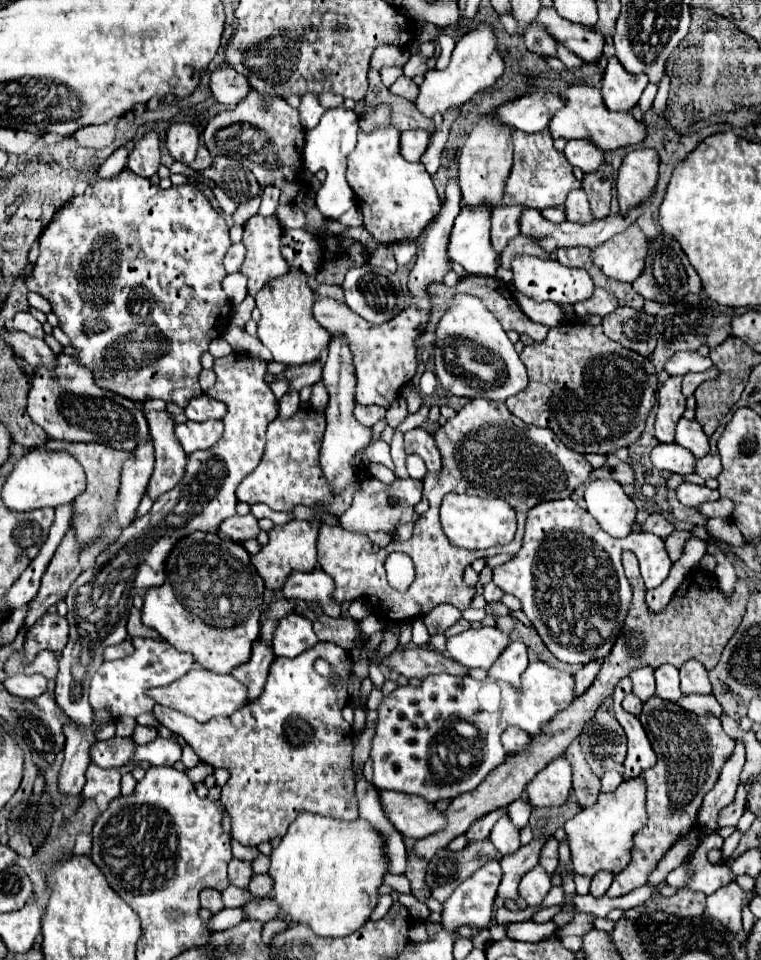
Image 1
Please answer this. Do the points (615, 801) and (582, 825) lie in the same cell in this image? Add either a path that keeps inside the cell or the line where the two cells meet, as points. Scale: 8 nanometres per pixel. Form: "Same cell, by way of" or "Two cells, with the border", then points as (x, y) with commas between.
Same cell, by way of (599, 824)

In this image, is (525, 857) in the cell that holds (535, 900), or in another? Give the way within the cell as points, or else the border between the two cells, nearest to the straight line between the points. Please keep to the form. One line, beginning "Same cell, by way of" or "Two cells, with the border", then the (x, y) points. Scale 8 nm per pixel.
Two cells, with the border (521, 896), (521, 893), (518, 892), (518, 886), (521, 884), (522, 878), (528, 872), (531, 872), (532, 868), (535, 868), (537, 865), (539, 865)

